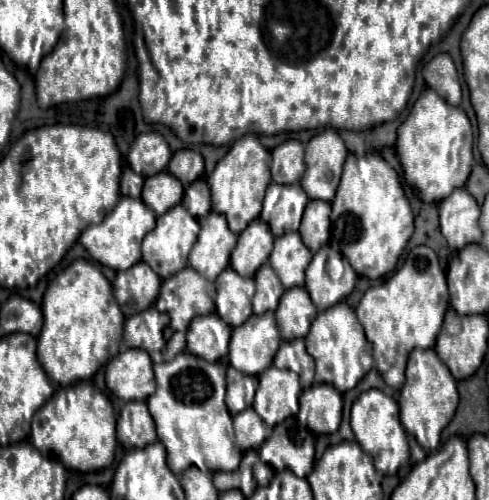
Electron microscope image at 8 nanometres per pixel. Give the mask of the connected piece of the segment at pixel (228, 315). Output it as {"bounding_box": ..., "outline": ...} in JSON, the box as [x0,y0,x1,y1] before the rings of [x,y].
{"bounding_box":[215,268,255,326],"outline":[[[233,268],[223,270],[217,280],[217,296],[215,296],[215,306],[217,314],[223,322],[229,326],[241,326],[253,310],[251,310],[251,298],[255,294],[255,282],[253,278],[241,278]]]}

